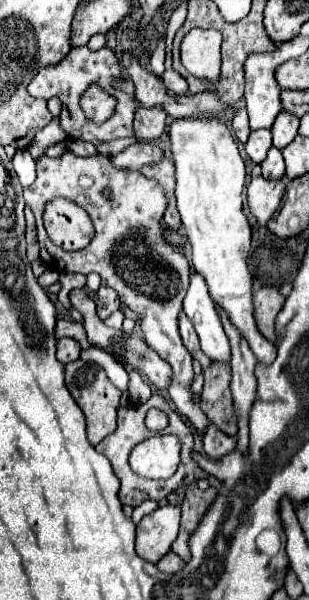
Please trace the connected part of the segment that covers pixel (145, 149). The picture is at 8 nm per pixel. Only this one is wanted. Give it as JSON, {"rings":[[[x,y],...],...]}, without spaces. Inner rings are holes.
{"rings":[[[143,140],[127,146],[123,152],[115,156],[109,156],[115,168],[127,168],[127,170],[139,170],[141,166],[155,164],[161,158],[163,158],[163,150],[155,142],[143,142]]]}

